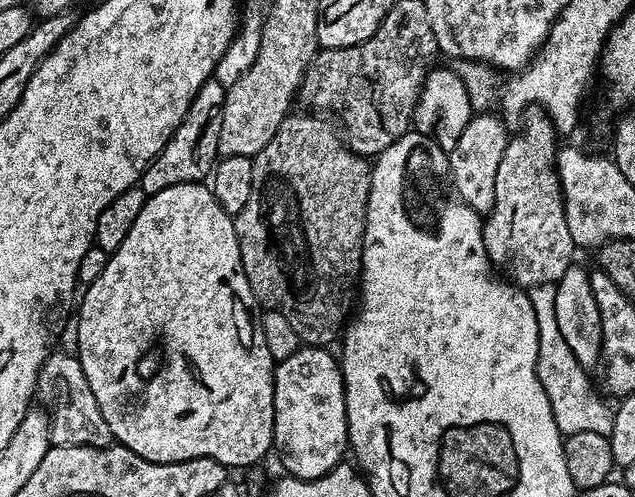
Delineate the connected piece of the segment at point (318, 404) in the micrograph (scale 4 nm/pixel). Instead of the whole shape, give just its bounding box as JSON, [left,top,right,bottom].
[273,347,349,481]

